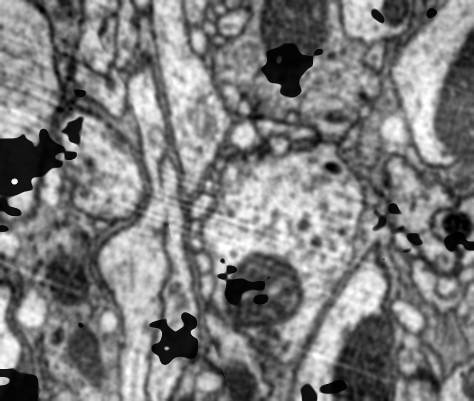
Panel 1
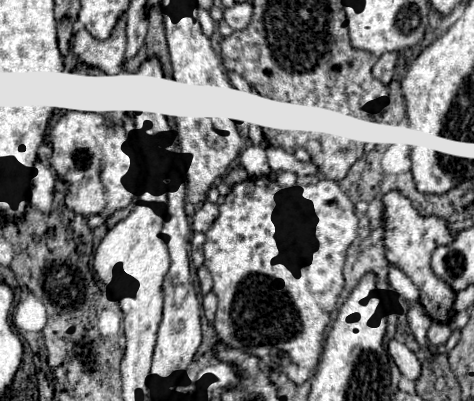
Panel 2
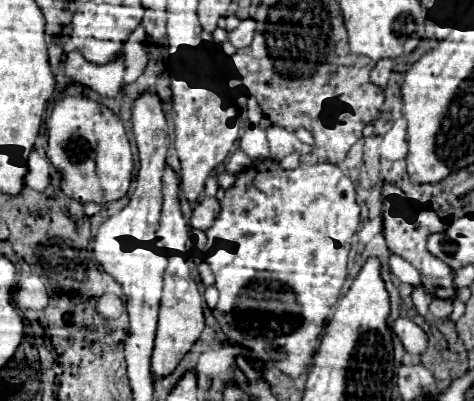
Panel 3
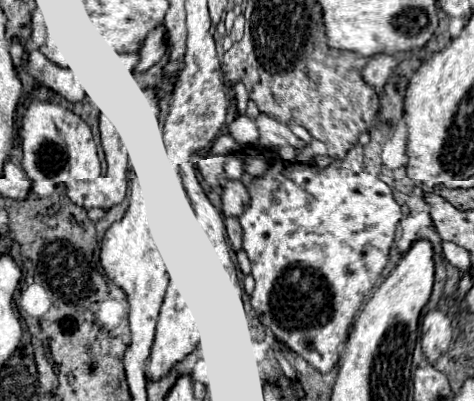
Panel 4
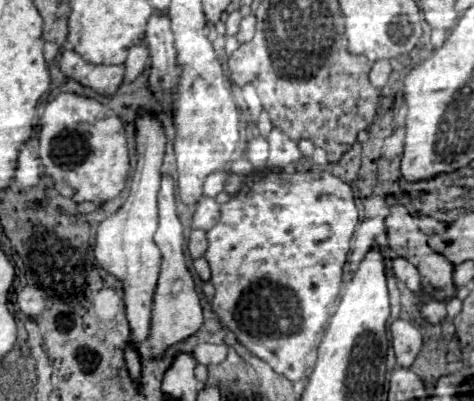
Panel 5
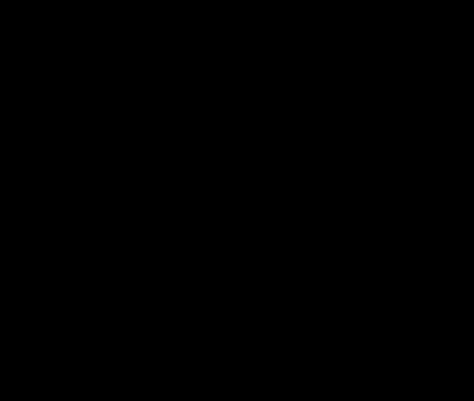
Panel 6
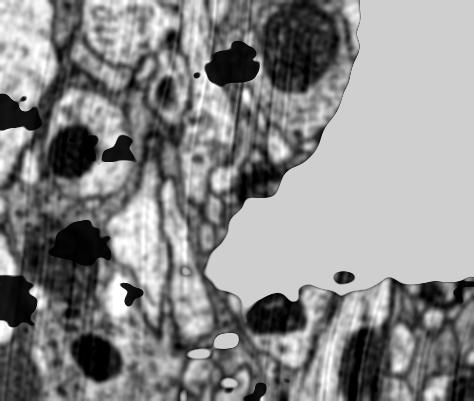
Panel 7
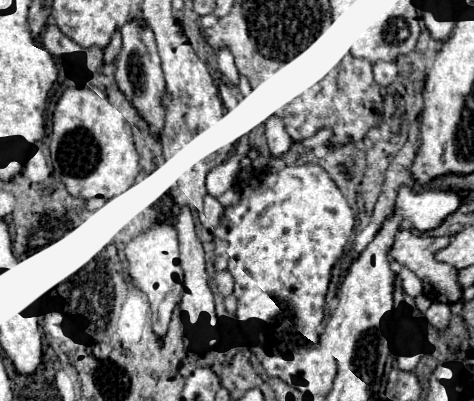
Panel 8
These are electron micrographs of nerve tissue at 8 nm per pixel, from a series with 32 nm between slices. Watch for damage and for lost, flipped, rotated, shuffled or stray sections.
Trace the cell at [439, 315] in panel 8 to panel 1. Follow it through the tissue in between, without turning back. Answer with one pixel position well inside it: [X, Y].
[448, 286]

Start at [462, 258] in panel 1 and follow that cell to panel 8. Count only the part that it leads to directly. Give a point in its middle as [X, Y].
[469, 276]

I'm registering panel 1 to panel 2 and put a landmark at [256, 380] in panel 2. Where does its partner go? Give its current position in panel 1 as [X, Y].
[241, 360]

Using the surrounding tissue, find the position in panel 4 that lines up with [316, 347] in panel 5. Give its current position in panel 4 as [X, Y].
[346, 338]

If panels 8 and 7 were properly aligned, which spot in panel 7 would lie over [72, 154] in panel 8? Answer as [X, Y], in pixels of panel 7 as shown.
[64, 155]

